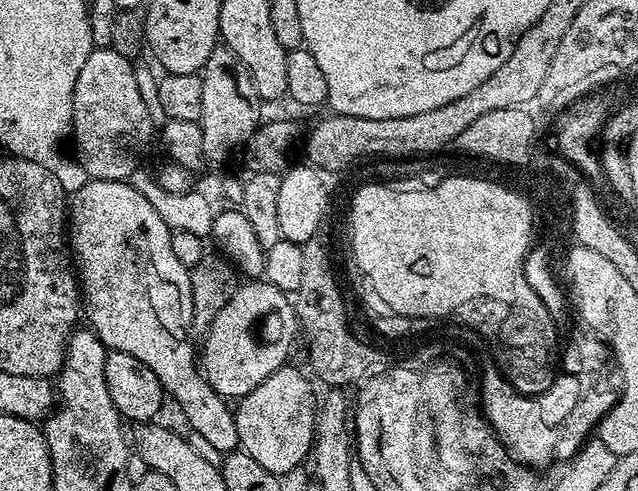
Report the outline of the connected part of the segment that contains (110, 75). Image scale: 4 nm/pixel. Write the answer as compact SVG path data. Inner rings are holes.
M94 48L83 63L83 69L79 71L79 80L75 80L71 146L78 164L85 170L86 179L98 178L112 182L132 179L133 175L138 173L140 166L137 165L140 164L149 141L152 138L154 141L153 118L149 115L149 106L145 103L145 94L137 83L137 74L133 71L133 66L134 63L130 59L112 48Z

